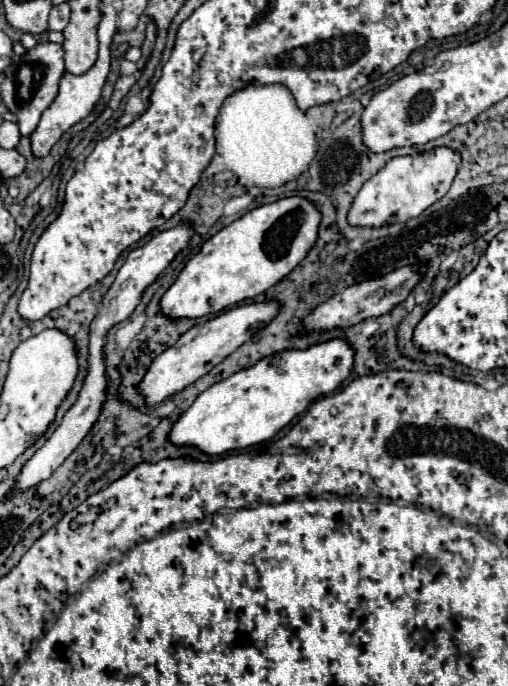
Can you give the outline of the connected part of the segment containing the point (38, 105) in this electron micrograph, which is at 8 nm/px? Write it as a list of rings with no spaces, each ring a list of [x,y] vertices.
[[[43,42],[37,44],[33,50],[27,50],[23,56],[15,58],[15,62],[5,70],[5,82],[1,86],[3,102],[11,114],[17,116],[17,124],[23,136],[29,136],[43,114],[43,110],[57,98],[59,92],[59,78],[65,74],[65,60],[63,60],[63,46]]]

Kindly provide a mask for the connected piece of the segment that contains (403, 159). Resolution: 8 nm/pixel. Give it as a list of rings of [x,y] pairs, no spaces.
[[[441,146],[429,152],[413,154],[413,156],[397,156],[379,170],[373,178],[369,178],[359,194],[353,200],[349,210],[349,224],[353,226],[383,226],[393,222],[405,222],[409,218],[419,216],[425,208],[443,198],[461,166],[461,156],[453,148]]]

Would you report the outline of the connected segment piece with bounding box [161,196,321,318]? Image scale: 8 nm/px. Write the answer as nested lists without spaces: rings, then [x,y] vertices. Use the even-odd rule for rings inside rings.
[[[287,196],[249,210],[211,236],[201,252],[185,264],[161,300],[163,314],[171,318],[199,318],[255,298],[301,264],[319,238],[319,224],[321,212],[303,196]]]

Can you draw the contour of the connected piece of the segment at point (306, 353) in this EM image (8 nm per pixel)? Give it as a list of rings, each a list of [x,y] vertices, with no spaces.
[[[331,338],[305,350],[291,348],[263,358],[263,362],[239,370],[201,392],[193,406],[181,414],[169,438],[177,446],[197,446],[205,454],[223,454],[265,442],[319,396],[339,388],[353,370],[353,358],[355,352],[345,338]]]

